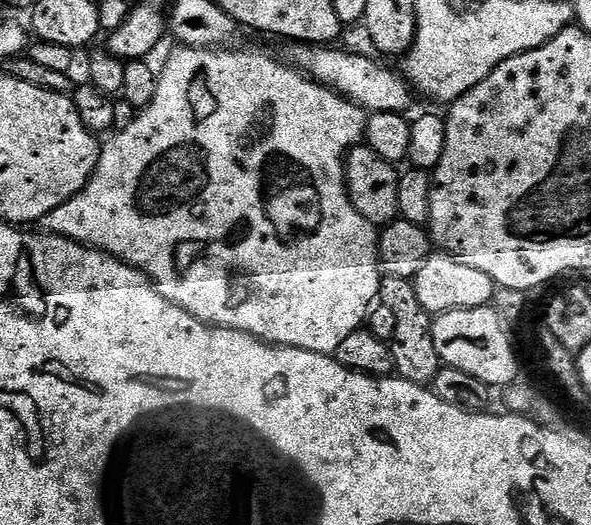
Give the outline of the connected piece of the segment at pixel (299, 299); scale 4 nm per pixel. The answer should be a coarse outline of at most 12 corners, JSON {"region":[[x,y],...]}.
{"region":[[173,46],[47,230],[332,355],[382,278],[368,115]]}

